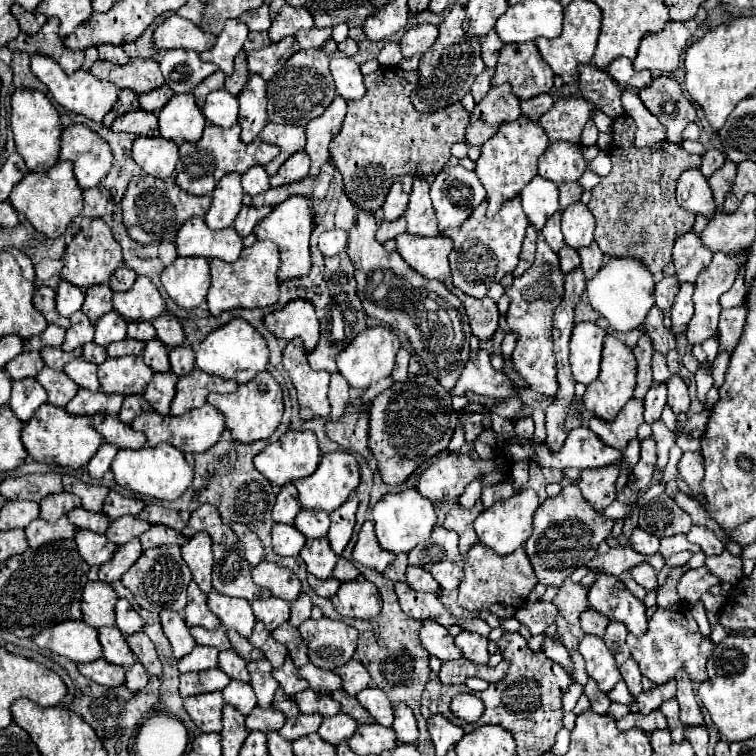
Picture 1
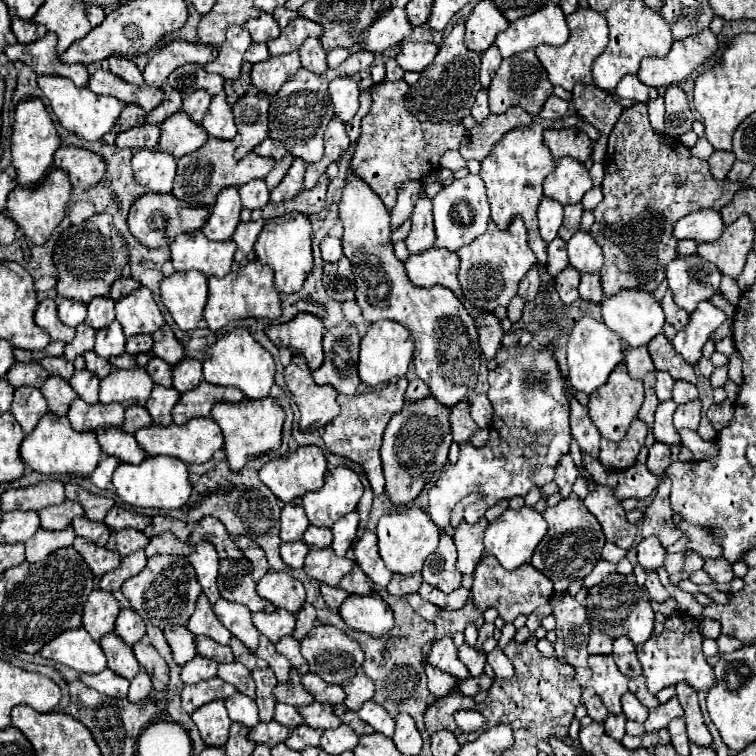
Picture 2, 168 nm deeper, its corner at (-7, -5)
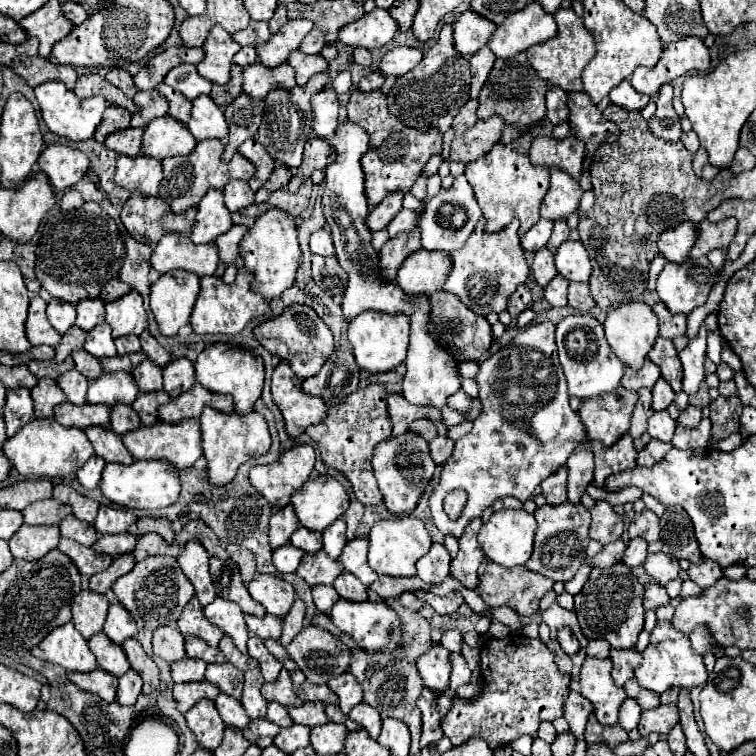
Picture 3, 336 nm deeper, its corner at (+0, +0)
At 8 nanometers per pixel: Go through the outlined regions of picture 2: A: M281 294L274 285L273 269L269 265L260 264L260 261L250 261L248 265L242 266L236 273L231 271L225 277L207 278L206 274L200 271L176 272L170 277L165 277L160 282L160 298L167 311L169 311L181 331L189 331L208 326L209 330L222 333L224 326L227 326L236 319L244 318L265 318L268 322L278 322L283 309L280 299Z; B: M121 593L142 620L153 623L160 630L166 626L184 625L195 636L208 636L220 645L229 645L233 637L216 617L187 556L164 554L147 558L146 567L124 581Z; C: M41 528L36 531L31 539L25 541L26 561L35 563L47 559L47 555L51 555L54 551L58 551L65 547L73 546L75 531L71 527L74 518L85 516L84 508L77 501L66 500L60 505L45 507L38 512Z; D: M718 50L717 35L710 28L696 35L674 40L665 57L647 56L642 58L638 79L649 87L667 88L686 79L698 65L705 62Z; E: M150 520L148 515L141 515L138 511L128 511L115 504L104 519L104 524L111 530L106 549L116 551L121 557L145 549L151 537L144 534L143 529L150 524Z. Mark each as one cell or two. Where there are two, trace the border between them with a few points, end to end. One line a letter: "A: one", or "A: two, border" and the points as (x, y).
A: two, border (208, 278), (206, 281), (208, 290), (207, 301), (202, 315), (204, 324)
B: two, border (202, 591), (197, 597), (193, 611), (185, 625)
C: two, border (70, 526), (58, 530), (40, 528)
D: one
E: two, border (111, 530), (130, 527), (142, 531)

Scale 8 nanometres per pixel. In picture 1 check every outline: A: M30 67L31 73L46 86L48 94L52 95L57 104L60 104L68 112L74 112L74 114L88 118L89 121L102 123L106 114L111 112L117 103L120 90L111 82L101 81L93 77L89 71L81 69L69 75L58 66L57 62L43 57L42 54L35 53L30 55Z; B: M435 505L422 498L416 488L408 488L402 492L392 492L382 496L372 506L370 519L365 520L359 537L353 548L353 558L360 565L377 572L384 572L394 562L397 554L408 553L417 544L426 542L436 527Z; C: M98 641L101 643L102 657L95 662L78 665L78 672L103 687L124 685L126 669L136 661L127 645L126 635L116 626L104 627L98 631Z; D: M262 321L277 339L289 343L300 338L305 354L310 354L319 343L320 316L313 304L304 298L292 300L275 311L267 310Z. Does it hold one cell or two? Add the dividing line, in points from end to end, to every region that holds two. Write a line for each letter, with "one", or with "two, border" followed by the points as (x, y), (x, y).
A: one
B: two, border (371, 518), (373, 535), (377, 543), (387, 552), (392, 552), (395, 555)
C: two, border (102, 656), (110, 663), (126, 668)
D: one

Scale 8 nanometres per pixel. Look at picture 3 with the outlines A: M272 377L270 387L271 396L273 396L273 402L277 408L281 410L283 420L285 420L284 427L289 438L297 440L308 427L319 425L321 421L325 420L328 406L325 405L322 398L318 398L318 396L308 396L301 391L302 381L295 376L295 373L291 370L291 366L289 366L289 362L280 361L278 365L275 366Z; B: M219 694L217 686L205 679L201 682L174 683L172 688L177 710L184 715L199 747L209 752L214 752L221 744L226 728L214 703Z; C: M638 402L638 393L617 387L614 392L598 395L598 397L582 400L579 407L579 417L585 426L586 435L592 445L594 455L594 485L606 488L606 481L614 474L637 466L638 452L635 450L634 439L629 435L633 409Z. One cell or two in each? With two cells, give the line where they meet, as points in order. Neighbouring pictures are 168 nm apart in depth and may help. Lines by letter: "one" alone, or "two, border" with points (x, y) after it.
A: one
B: two, border (213, 701), (203, 698), (183, 714)
C: two, border (627, 433), (611, 445), (606, 446), (598, 440), (591, 442)

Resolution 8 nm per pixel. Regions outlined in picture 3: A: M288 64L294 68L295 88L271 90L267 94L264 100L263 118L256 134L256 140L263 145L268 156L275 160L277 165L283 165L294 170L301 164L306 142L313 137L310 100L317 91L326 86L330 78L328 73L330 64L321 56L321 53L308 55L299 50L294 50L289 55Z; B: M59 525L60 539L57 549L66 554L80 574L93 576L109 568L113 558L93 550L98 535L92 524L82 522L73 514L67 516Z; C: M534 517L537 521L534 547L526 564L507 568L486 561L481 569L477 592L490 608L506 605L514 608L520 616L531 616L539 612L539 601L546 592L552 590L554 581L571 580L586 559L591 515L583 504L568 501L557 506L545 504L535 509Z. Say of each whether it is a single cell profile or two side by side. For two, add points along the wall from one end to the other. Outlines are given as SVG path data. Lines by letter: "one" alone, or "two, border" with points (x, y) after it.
A: two, border (327, 72), (316, 73), (303, 86), (295, 85)
B: two, border (62, 538), (67, 537), (91, 547)
C: two, border (524, 564), (528, 569), (545, 575), (553, 581)

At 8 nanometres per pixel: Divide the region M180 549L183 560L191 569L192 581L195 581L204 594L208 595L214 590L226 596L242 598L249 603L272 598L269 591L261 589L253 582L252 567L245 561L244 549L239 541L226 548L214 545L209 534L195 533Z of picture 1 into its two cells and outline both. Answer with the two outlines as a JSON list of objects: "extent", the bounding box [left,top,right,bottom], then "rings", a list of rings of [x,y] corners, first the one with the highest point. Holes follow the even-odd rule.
[{"extent":[180,533,214,595],"rings":[[[195,533],[180,547],[182,558],[191,569],[192,581],[206,595],[213,591],[212,572],[214,566],[213,541],[206,533]]]},{"extent":[212,541,272,603],"rings":[[[237,541],[227,548],[213,545],[214,566],[212,589],[220,594],[242,598],[249,603],[272,598],[269,591],[261,589],[252,579],[252,567],[245,561],[242,544]]]}]

